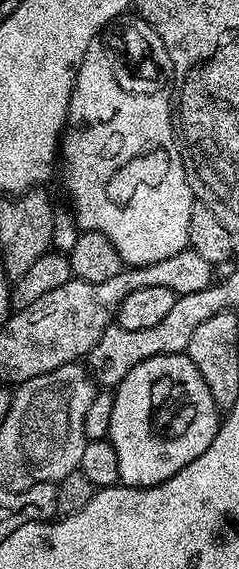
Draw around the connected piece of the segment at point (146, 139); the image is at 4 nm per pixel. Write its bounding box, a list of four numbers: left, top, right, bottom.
[61,41,193,267]

